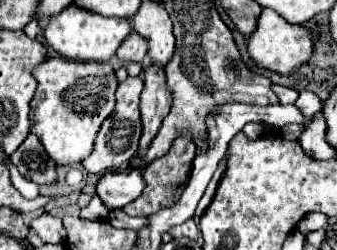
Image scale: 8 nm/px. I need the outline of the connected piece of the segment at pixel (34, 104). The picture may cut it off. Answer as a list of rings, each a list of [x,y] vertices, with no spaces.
[[[53,57],[43,61],[33,69],[33,77],[37,79],[37,91],[31,99],[31,133],[39,137],[43,143],[47,155],[57,165],[73,165],[83,161],[83,157],[91,155],[91,149],[95,145],[95,137],[103,125],[103,121],[113,113],[115,107],[115,91],[117,91],[117,79],[115,71],[109,63],[93,63],[93,61],[71,61],[63,57]]]

